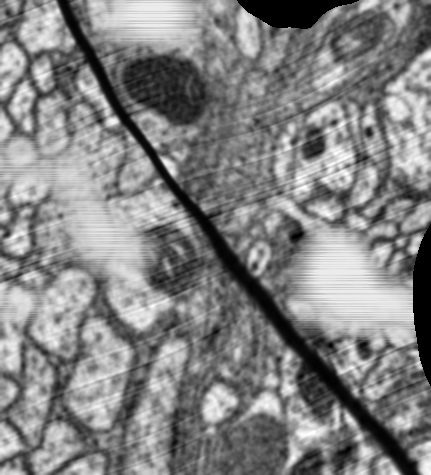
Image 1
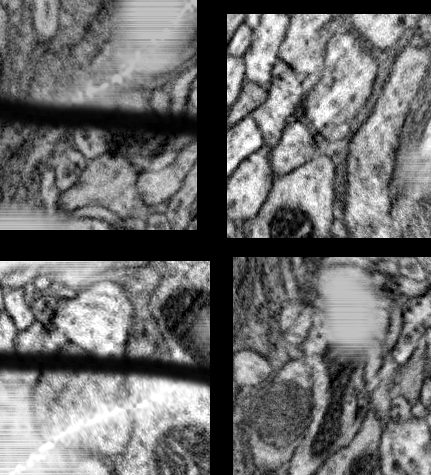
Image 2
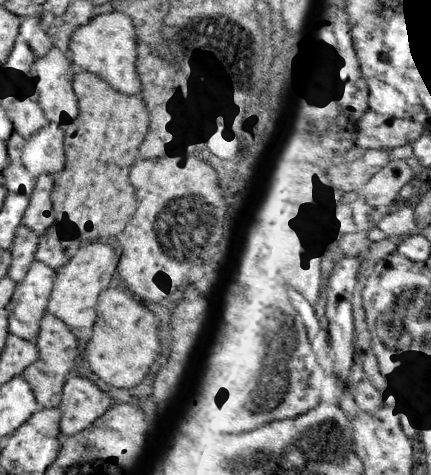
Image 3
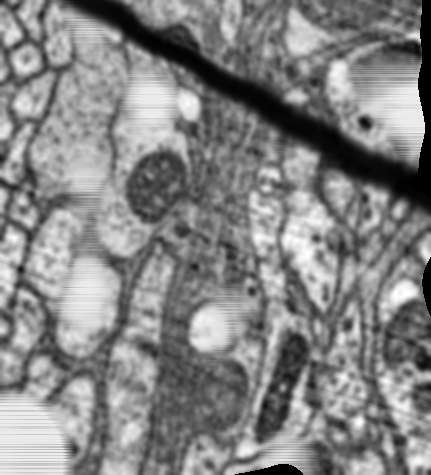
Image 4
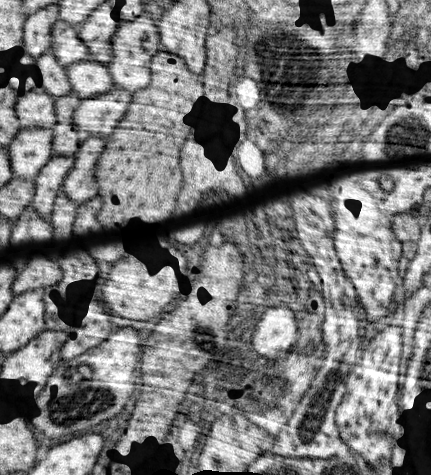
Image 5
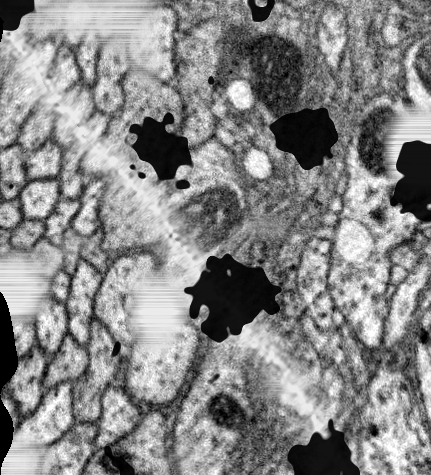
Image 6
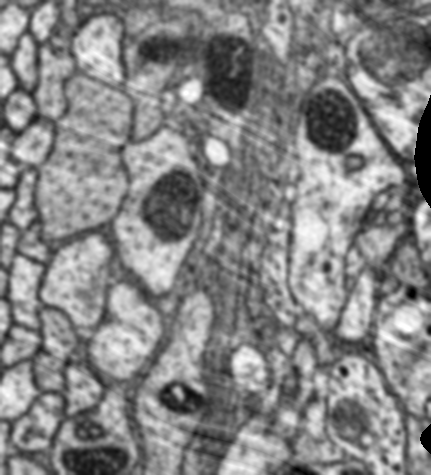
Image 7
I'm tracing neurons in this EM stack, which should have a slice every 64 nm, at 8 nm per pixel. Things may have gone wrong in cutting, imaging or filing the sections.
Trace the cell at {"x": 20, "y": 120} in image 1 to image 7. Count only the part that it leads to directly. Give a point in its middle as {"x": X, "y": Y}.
{"x": 24, "y": 60}

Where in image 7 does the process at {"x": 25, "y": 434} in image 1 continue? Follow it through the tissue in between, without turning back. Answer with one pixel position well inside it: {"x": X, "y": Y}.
{"x": 58, "y": 335}

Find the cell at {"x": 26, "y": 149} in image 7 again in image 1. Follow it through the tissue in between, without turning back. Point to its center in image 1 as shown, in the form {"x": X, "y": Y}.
{"x": 31, "y": 186}

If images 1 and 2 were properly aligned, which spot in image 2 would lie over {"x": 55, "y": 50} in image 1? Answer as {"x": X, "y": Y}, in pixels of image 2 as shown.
{"x": 25, "y": 290}

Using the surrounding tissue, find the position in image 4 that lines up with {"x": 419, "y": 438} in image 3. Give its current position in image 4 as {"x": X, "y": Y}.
{"x": 397, "y": 451}

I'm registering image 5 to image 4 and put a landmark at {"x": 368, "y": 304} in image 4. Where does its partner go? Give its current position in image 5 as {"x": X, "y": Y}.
{"x": 412, "y": 319}

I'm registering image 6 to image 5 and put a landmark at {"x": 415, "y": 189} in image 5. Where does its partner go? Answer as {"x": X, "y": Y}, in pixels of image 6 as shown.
{"x": 404, "y": 218}

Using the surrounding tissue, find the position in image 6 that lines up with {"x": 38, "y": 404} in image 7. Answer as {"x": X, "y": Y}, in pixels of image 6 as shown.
{"x": 76, "y": 431}

